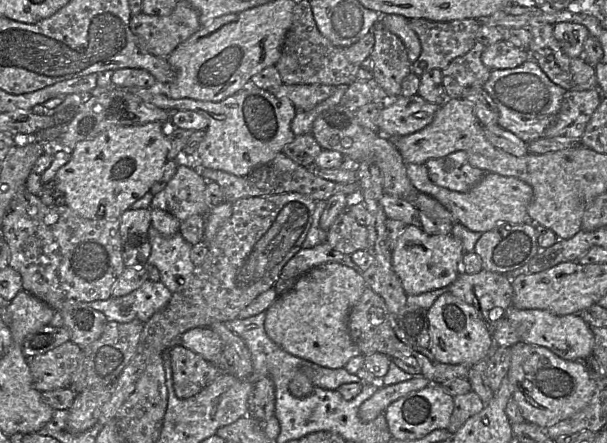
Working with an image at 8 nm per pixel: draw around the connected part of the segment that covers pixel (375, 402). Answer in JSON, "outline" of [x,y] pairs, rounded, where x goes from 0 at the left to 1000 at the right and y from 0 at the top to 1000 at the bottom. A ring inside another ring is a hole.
{"outline":[[[694,847],[682,849],[672,860],[641,871],[626,867],[626,876],[606,903],[595,912],[590,939],[598,953],[614,950],[626,935],[633,935],[636,921],[649,905],[679,883],[697,878],[707,867],[710,862]]]}

